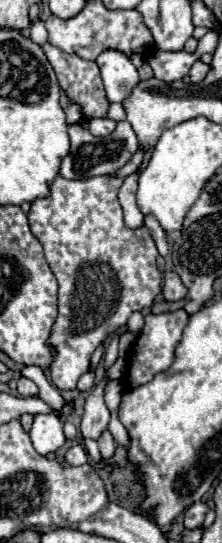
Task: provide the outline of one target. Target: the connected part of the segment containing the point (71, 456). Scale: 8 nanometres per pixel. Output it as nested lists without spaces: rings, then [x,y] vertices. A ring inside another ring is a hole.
[[[75,444],[75,446],[71,446],[71,448],[67,450],[65,460],[67,460],[67,464],[71,464],[71,466],[81,466],[81,464],[87,464],[89,456],[87,456],[87,452],[85,452],[83,446]]]

